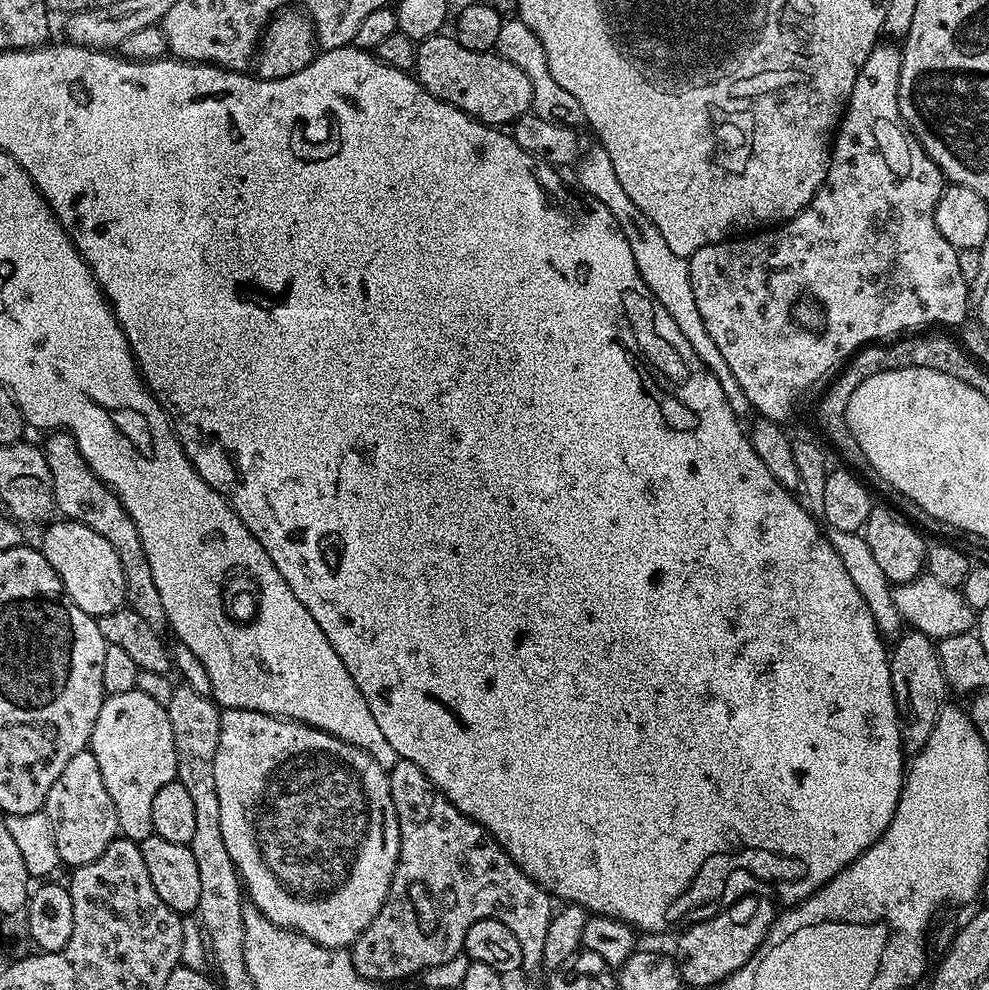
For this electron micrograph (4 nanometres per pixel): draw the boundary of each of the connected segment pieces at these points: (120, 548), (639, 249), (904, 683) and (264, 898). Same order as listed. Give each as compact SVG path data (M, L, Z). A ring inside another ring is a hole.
M52 430L45 436L48 437L42 441L42 447L46 466L50 466L52 471L55 507L59 515L69 520L80 520L90 526L90 530L98 530L98 534L102 534L102 538L114 546L118 562L122 562L122 574L126 578L127 607L133 608L138 618L143 618L154 631L163 633L169 627L166 610L162 610L162 598L158 598L158 586L154 586L154 574L150 574L146 550L142 550L138 526L134 526L130 514L111 488L97 478L94 470L90 470L69 432Z
M641 219L639 223L640 232L631 233L628 241L630 250L634 253L634 266L638 266L638 274L642 274L642 282L646 282L646 286L652 291L652 296L663 306L666 314L670 314L670 318L674 318L674 326L678 326L678 330L682 330L686 342L690 342L690 346L694 346L694 354L698 354L698 358L702 358L702 362L708 367L710 374L714 374L714 378L718 378L718 386L722 386L722 390L726 394L726 402L730 402L730 410L734 410L737 418L744 418L747 412L753 411L753 406L746 398L746 394L742 394L742 386L738 386L738 378L734 378L734 373L731 372L726 358L722 358L718 346L714 346L714 338L710 338L710 334L706 334L706 322L702 322L702 318L698 314L698 305L694 302L694 286L690 286L687 259L674 254L674 250L670 250L670 246L666 246L666 238L662 238L662 234L658 234L658 230L649 220Z
M908 630L895 643L896 649L890 652L890 678L896 699L896 713L900 716L899 740L905 753L915 754L922 750L922 746L926 746L926 738L930 738L930 730L934 730L934 722L940 717L941 708L945 707L944 695L949 695L950 689L932 637Z
M226 708L220 713L218 750L214 754L214 786L218 790L218 811L222 813L222 842L226 842L226 850L234 862L247 899L248 896L252 899L249 900L251 907L270 918L270 922L292 932L300 932L322 946L347 949L359 938L362 930L374 922L378 910L382 910L400 853L400 827L394 802L390 798L390 782L385 768L378 766L370 754L358 750L358 746L350 746L308 724L298 724L294 720L267 716L245 708Z

